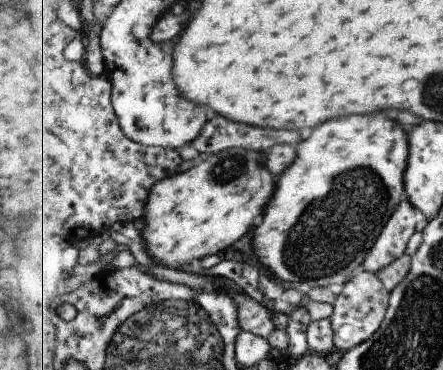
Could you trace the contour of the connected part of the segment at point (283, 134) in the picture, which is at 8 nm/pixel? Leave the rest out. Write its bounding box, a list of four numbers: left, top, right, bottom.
[193,117,302,154]

